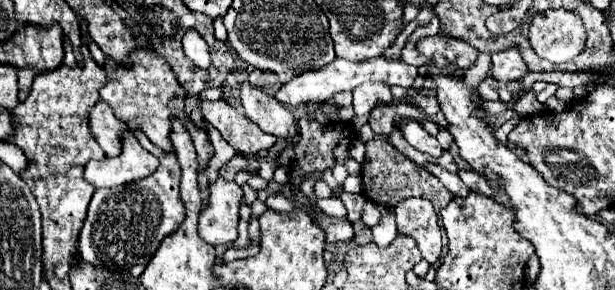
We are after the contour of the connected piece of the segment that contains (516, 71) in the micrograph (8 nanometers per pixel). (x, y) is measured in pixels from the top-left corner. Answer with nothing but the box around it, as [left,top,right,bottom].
[491,47,529,101]

